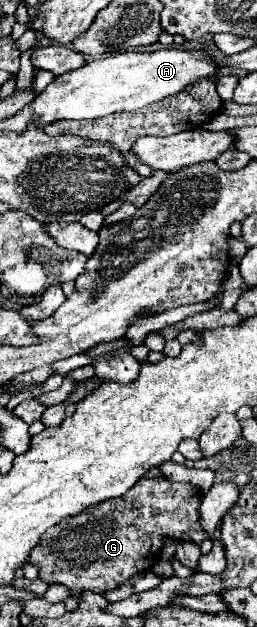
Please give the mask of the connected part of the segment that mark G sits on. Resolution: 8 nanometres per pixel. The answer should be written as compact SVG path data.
M152 467L148 475L144 475L128 493L114 499L106 499L98 505L92 505L84 509L82 513L74 517L66 517L64 521L48 529L40 537L40 543L32 549L30 563L38 567L38 579L42 579L48 585L54 585L54 583L66 585L70 589L70 595L74 597L78 597L86 589L94 593L108 593L112 589L118 589L130 577L150 571L158 563L164 537L172 537L178 541L194 541L194 543L202 543L204 539L208 539L208 535L198 523L200 501L202 501L202 495L196 487L192 487L190 483L170 481L168 477L162 475L160 467Z

